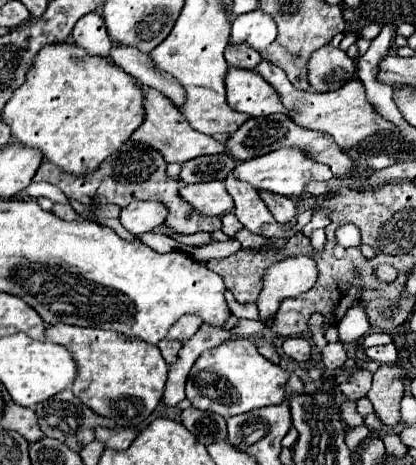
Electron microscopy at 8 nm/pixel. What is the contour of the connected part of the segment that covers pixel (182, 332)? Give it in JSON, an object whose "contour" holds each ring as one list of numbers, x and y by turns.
{"contour":[[186,315,186,317,182,317,176,325,172,325,170,327,170,331,168,331,168,339,176,339,180,345,184,345,196,331,198,331,198,327,202,325,202,321,198,319,198,317,192,317,192,315]]}

